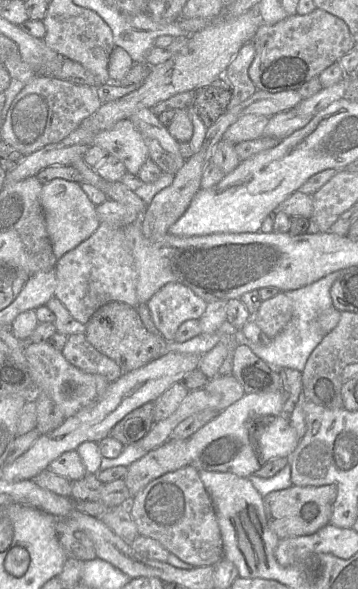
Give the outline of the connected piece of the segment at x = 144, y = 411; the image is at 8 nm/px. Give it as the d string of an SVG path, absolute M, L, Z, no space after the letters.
M148 402L128 413L110 431L113 437L124 446L143 438L154 425L154 402Z

